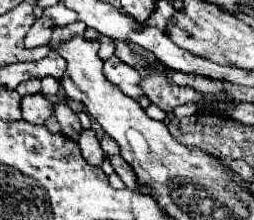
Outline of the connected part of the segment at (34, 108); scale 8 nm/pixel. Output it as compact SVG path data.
M43 93L25 95L21 99L21 113L23 113L23 119L25 121L43 125L45 119L53 115L53 103Z

